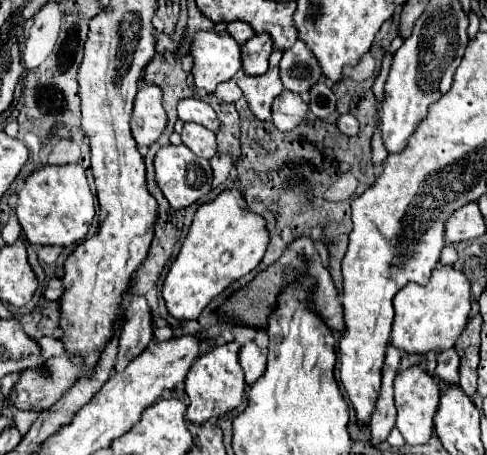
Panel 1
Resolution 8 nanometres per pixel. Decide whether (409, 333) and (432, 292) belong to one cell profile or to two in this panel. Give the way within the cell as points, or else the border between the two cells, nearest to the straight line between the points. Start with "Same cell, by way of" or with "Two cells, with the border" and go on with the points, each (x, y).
Same cell, by way of (420, 328)

